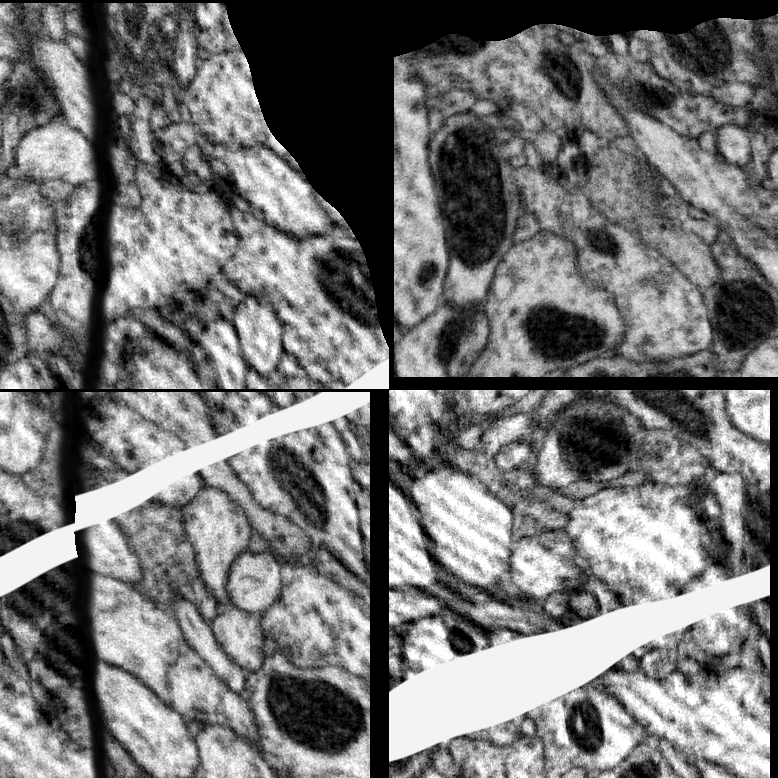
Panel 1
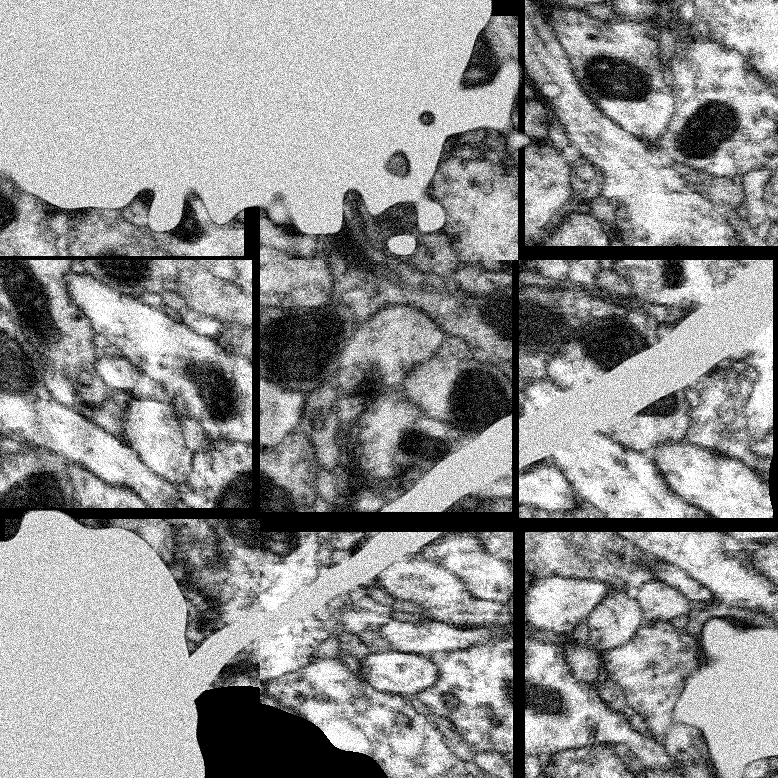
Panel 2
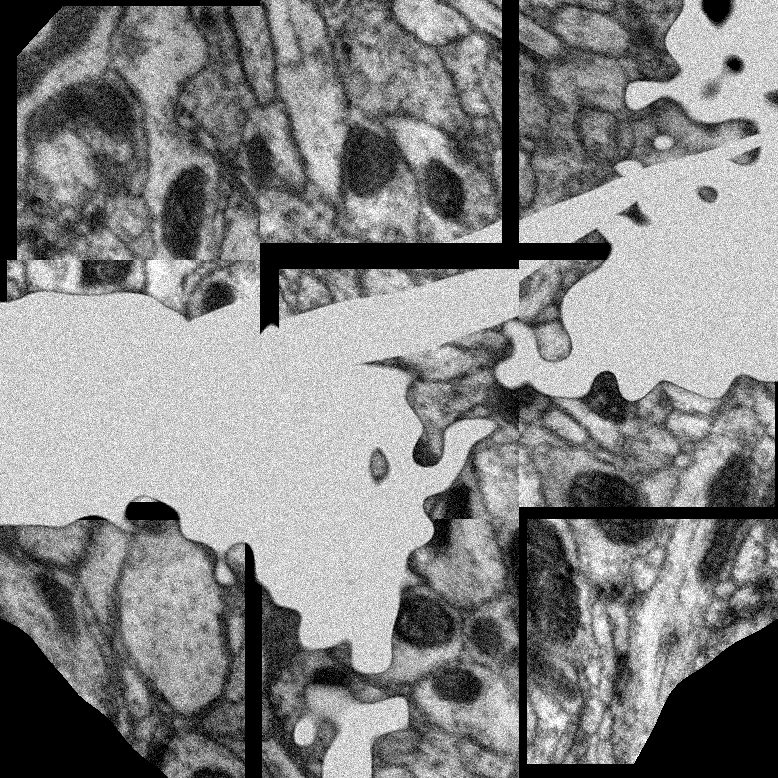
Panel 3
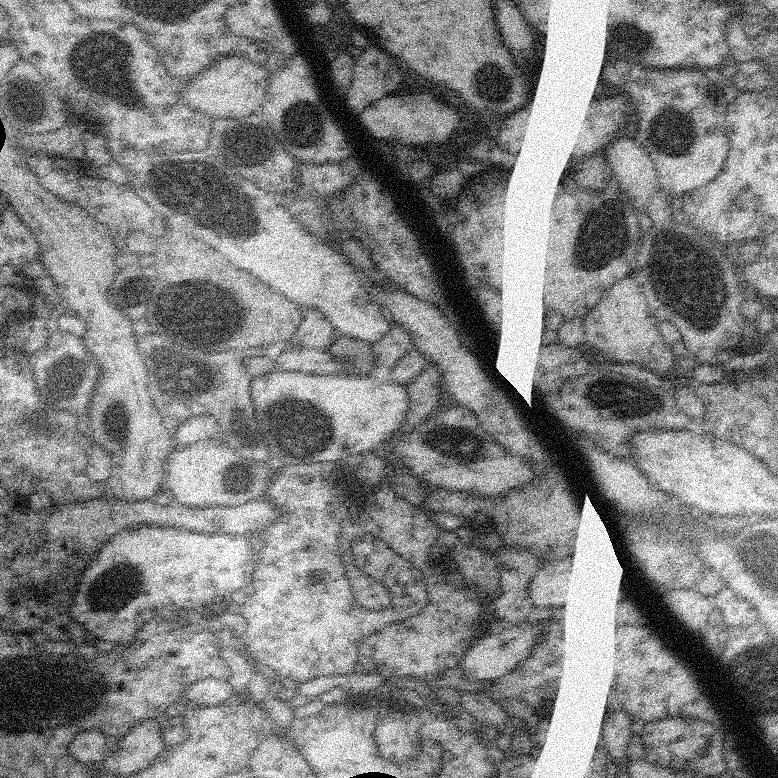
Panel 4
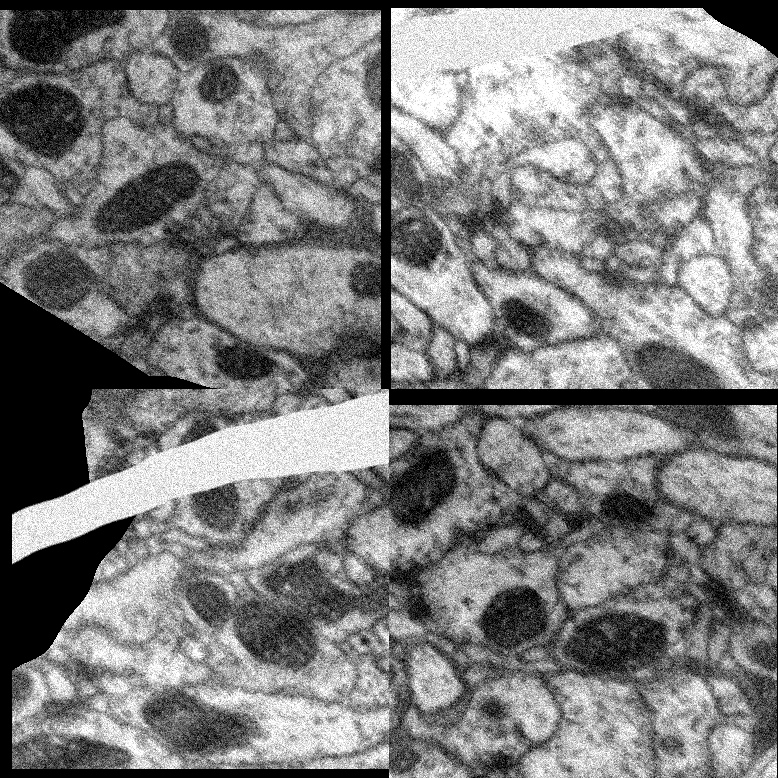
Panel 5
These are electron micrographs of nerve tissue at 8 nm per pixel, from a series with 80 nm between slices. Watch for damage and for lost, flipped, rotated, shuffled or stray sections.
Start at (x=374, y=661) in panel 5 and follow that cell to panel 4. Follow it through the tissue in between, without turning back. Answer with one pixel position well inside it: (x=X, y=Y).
(x=314, y=332)

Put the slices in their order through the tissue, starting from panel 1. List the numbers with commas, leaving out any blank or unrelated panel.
1, 2, 3, 4, 5

